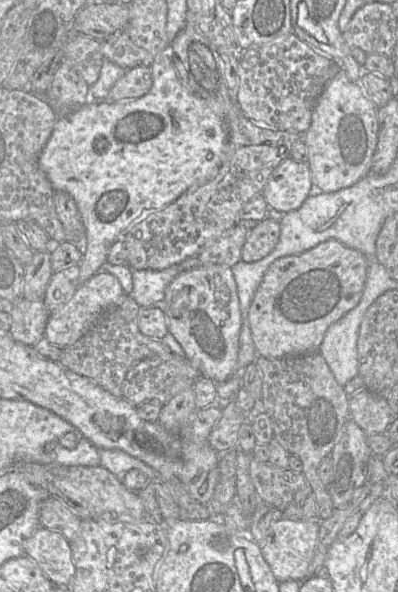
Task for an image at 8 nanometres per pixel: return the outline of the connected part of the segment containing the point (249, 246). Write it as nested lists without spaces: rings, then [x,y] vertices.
[[[270,210],[270,213],[262,221],[255,223],[250,228],[242,248],[242,261],[259,261],[274,250],[281,233],[280,216]]]

